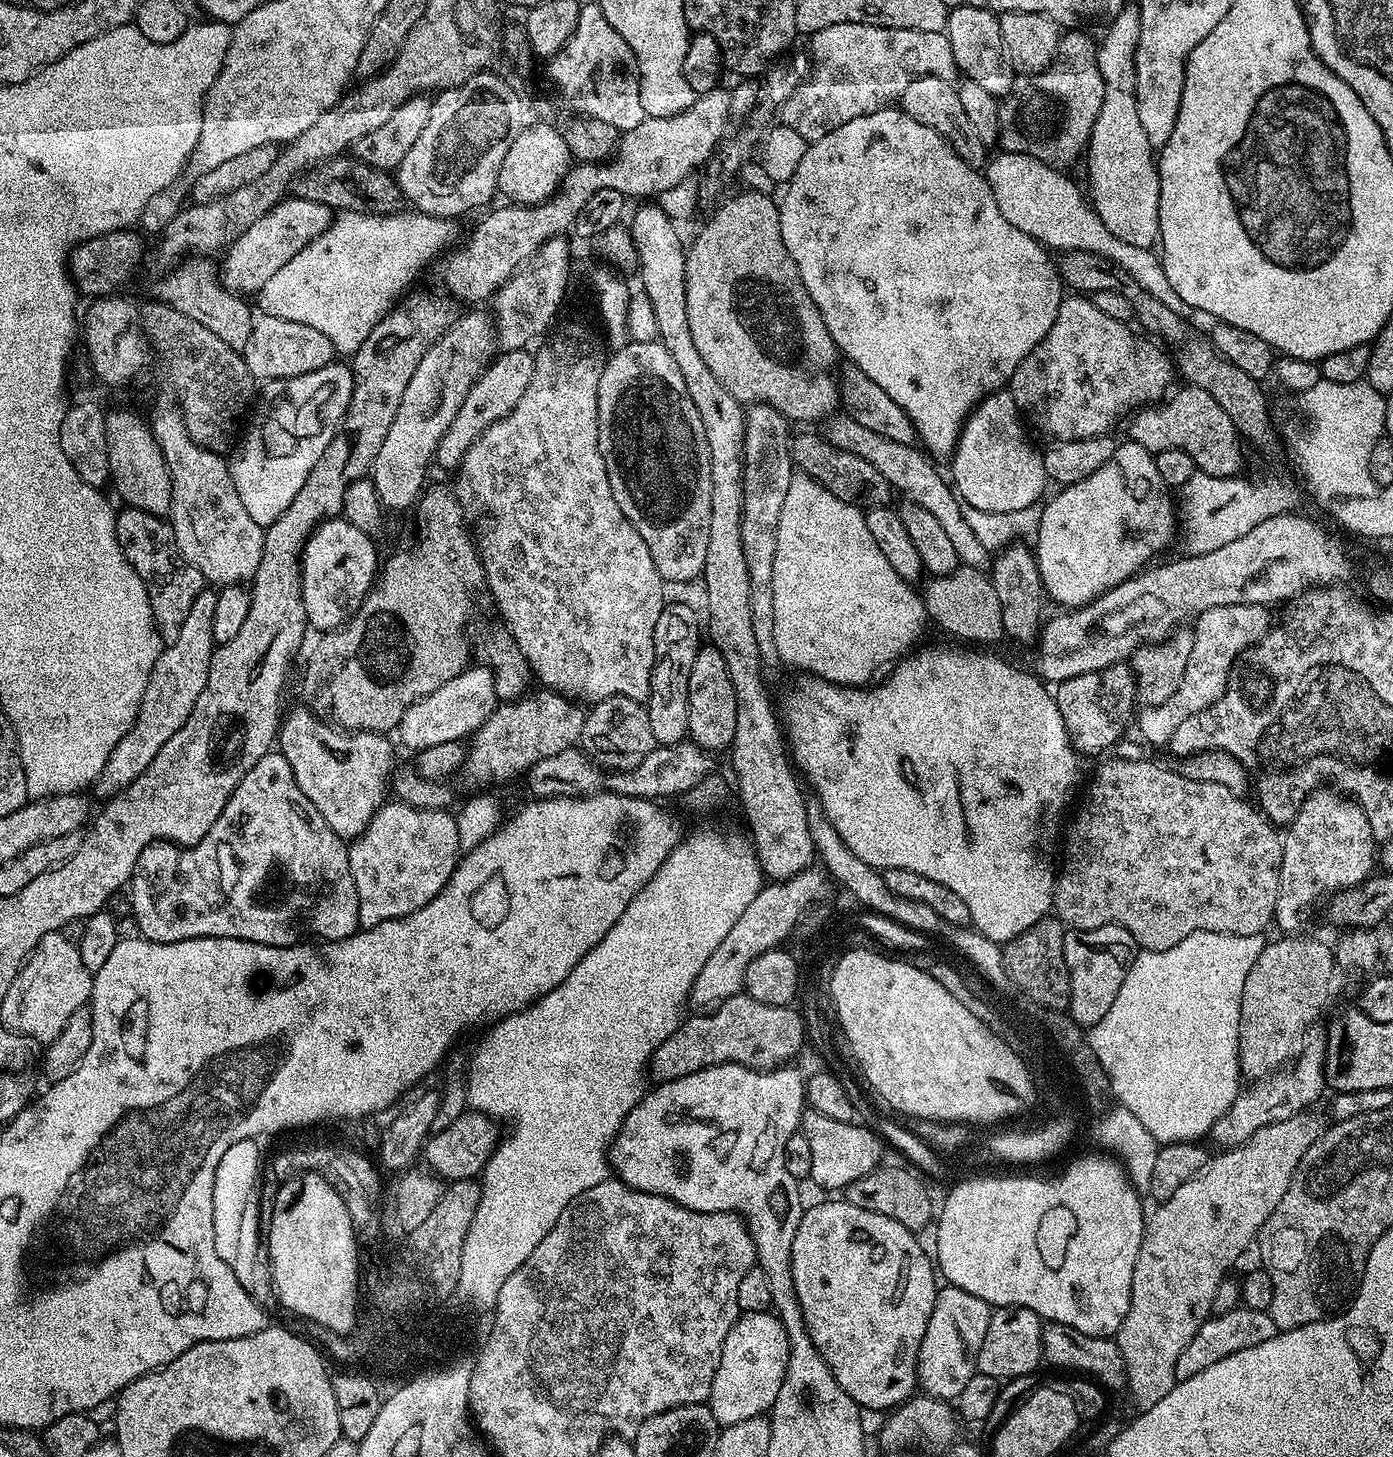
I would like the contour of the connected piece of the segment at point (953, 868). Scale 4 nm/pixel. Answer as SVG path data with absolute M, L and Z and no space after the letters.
M960 648L913 651L891 669L893 672L888 680L882 681L877 688L831 684L817 676L801 675L796 688L790 689L784 696L782 724L786 729L786 744L793 765L805 781L808 779L812 783L816 791L815 799L819 801L830 825L858 859L877 870L910 870L914 874L922 874L922 878L930 878L946 886L946 890L954 890L954 894L966 902L972 928L988 939L1007 942L1027 928L1034 927L1053 911L1052 893L1056 891L1058 872L1054 864L1052 868L1052 843L1056 840L1056 827L1060 824L1064 803L1080 776L1080 756L1072 749L1069 729L1065 727L1062 714L1058 714L1056 697L1045 681L1031 671L1023 672L996 656L983 656L980 650L968 651L972 652L963 652Z

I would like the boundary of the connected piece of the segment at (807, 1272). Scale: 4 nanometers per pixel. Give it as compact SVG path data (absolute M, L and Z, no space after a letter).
M837 1198L837 1200L828 1200L825 1204L816 1204L813 1208L809 1207L805 1211L804 1217L798 1222L798 1230L794 1234L794 1250L792 1251L792 1273L794 1274L794 1290L798 1294L798 1302L802 1306L802 1318L806 1322L806 1330L810 1334L810 1338L814 1342L814 1346L822 1354L822 1358L828 1364L829 1370L834 1374L834 1378L838 1382L838 1386L842 1386L842 1390L846 1390L846 1394L850 1394L850 1398L855 1404L859 1404L861 1409L868 1410L868 1408L888 1408L887 1410L895 1409L897 1406L904 1403L917 1391L918 1381L916 1379L916 1363L918 1362L918 1350L922 1346L922 1338L926 1334L926 1326L930 1322L930 1314L936 1305L935 1278L938 1275L934 1263L922 1252L918 1241L916 1240L917 1233L906 1230L906 1226L902 1226L898 1222L894 1222L894 1218L886 1218L882 1214L874 1214L870 1210L862 1210L858 1206L854 1206L849 1200Z

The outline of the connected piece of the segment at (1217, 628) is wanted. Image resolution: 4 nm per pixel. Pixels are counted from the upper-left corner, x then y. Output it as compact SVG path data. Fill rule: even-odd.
M1239 604L1216 606L1214 610L1206 610L1201 614L1194 624L1194 650L1190 650L1186 674L1182 674L1178 690L1174 690L1174 694L1170 694L1166 702L1141 711L1139 739L1148 742L1167 741L1172 732L1178 730L1182 722L1186 722L1186 718L1211 709L1225 695L1224 687L1228 684L1228 671L1231 670L1232 663L1236 659L1239 661L1268 633L1268 612L1269 609L1263 604Z

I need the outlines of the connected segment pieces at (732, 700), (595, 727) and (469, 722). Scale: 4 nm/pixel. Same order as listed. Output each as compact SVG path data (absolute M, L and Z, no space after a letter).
M711 642L705 643L694 658L694 666L690 666L690 686L688 687L688 736L705 752L719 754L720 751L731 749L734 738L734 726L738 718L736 691L734 682L730 682L730 670L726 670L726 658Z
M625 696L595 701L587 709L579 747L605 770L625 772L638 766L638 762L642 762L642 758L646 758L646 754L657 747L654 730L650 730L647 707L641 701Z
M484 664L476 667L473 665L464 669L458 678L451 679L414 706L408 707L400 719L396 734L410 752L418 753L427 747L438 746L439 743L469 737L484 724L497 706L492 669Z

